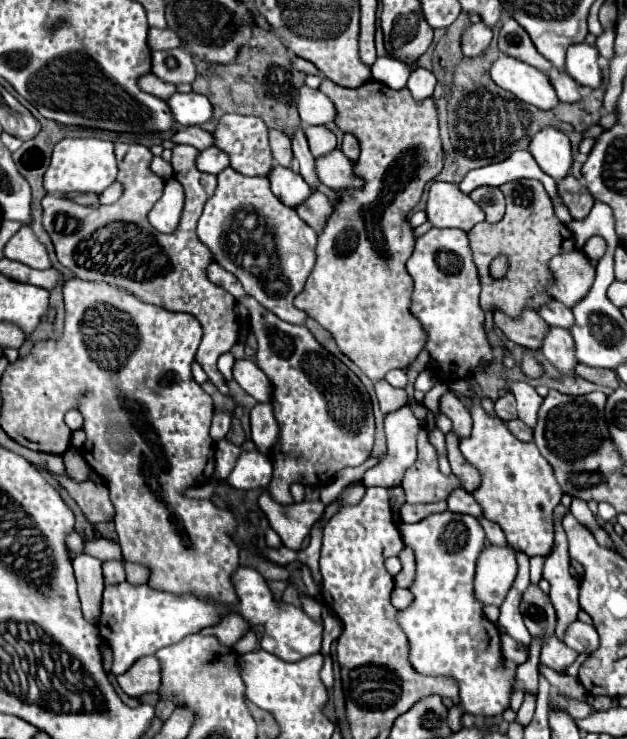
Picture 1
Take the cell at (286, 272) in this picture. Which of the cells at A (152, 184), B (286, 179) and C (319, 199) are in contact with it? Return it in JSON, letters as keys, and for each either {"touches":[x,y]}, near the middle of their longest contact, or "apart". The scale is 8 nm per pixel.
{"A":{"touches":[198,219]},"B":{"touches":[277,196]},"C":{"touches":[305,222]}}

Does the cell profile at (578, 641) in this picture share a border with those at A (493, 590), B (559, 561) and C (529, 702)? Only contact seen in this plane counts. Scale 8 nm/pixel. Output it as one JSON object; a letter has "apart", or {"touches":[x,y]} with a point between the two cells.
{"A":"apart","B":{"touches":[566,629]},"C":"apart"}

